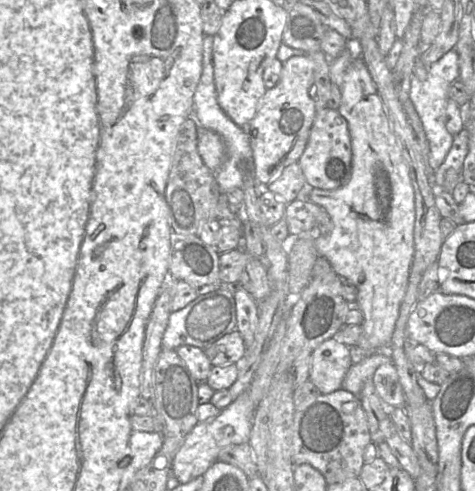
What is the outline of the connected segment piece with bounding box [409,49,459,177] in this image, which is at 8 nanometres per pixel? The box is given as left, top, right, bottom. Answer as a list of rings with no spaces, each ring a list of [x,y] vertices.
[[[455,49],[448,51],[428,67],[427,77],[424,81],[412,75],[409,97],[422,121],[429,143],[430,152],[428,162],[430,167],[427,166],[426,169],[428,177],[433,177],[432,168],[436,170],[442,164],[453,144],[453,136],[446,130],[445,112],[449,86],[458,78],[458,55]]]

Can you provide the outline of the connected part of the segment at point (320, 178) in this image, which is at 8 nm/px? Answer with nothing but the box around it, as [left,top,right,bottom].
[298,107,351,190]

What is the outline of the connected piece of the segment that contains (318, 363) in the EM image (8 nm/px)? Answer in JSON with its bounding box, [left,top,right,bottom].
[309,338,356,395]

